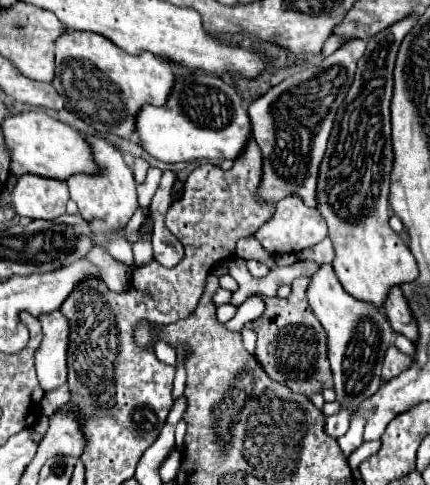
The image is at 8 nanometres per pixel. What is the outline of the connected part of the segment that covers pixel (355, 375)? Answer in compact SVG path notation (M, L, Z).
M319 265L307 287L307 299L327 333L335 393L337 401L343 405L341 413L325 419L325 433L337 439L349 429L349 409L355 409L363 399L371 397L381 387L381 365L395 331L381 309L377 309L373 303L355 299L343 289L331 265Z

